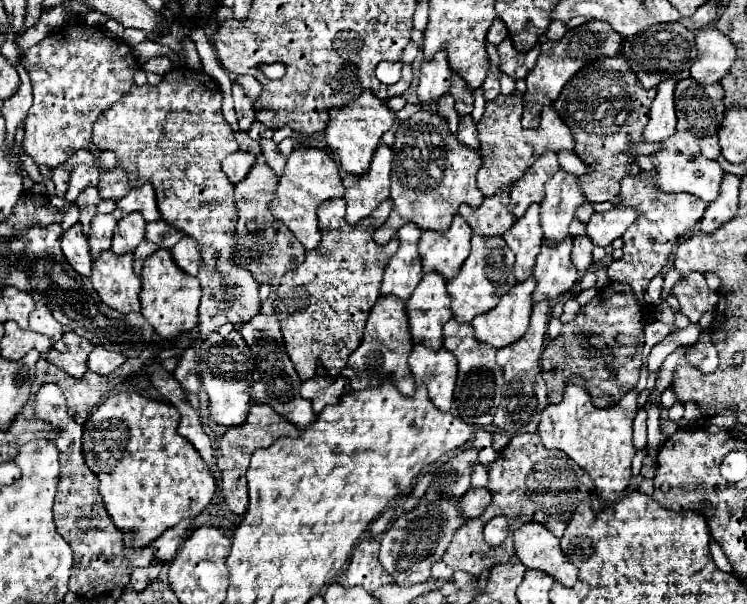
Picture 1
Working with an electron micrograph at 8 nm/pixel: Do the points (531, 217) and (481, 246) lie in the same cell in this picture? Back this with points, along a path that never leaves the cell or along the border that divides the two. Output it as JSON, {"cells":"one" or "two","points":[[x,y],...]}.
{"cells":"two","points":[[504,236],[504,239],[506,240],[508,247],[514,252],[515,255],[514,275],[517,282]]}

